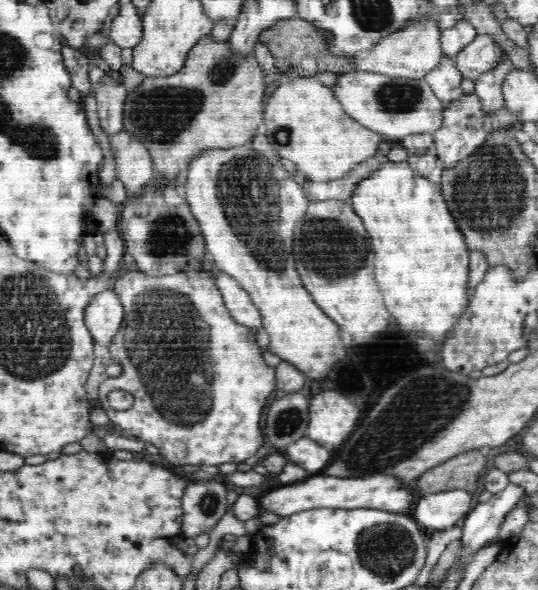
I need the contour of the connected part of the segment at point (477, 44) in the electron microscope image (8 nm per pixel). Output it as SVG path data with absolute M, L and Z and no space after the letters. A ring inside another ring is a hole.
M477 35L456 55L457 68L466 79L476 81L482 73L501 65L505 52L488 35Z

